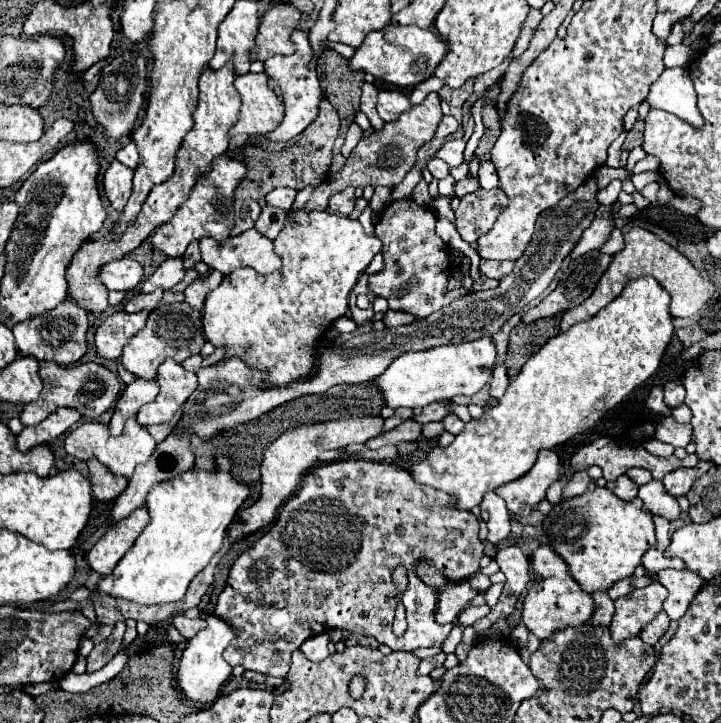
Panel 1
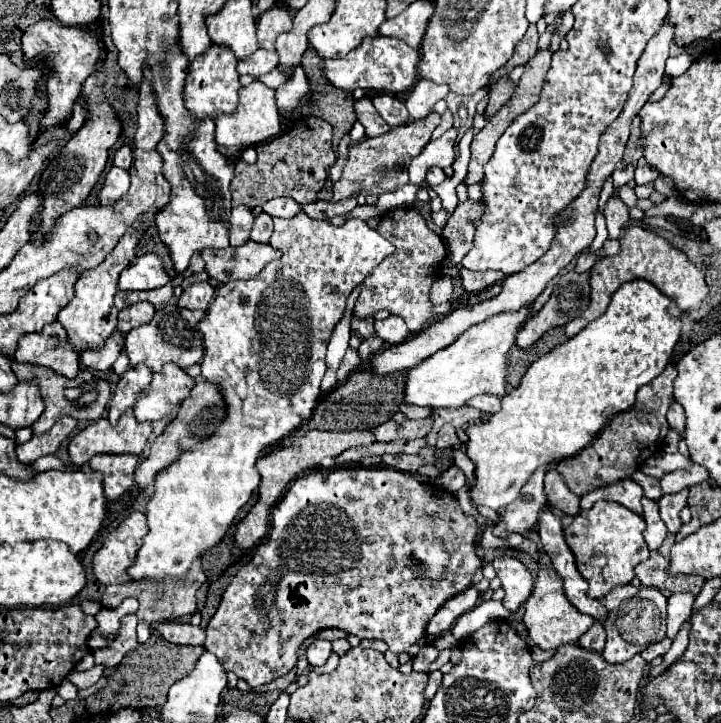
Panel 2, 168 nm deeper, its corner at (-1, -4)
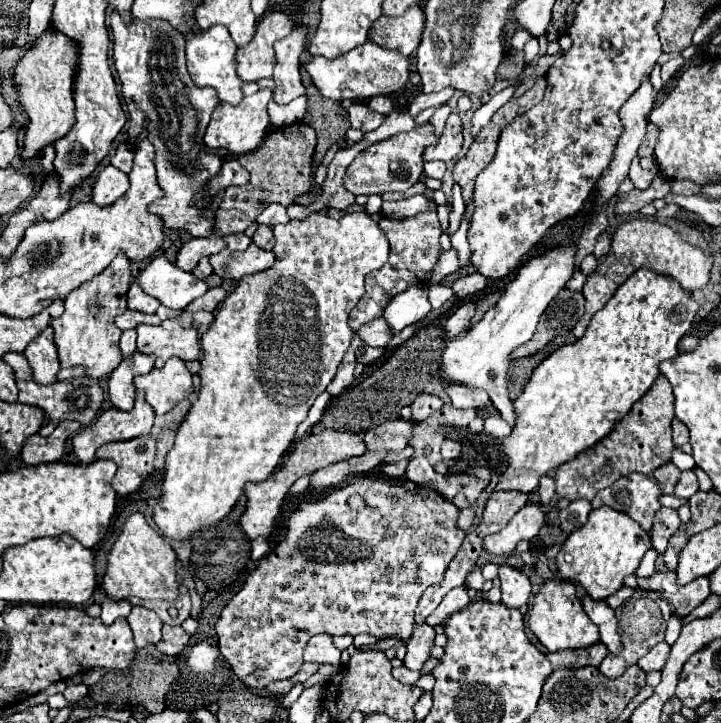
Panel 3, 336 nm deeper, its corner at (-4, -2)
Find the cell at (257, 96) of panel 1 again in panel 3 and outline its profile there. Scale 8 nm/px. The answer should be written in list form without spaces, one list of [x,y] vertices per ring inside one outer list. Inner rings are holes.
[[[259,89],[257,93],[245,97],[239,105],[227,105],[227,103],[219,103],[217,109],[213,111],[211,123],[207,127],[205,133],[205,145],[211,149],[217,147],[225,147],[227,151],[235,153],[235,155],[243,155],[251,149],[257,149],[263,143],[263,137],[269,129],[269,113],[267,113],[267,103],[273,97],[271,89]]]

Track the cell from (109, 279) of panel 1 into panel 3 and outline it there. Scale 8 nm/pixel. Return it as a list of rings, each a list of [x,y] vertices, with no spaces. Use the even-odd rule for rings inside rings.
[[[165,257],[149,259],[135,281],[145,293],[157,297],[163,305],[181,311],[207,291],[207,285],[201,279],[193,277],[193,273],[181,271]]]

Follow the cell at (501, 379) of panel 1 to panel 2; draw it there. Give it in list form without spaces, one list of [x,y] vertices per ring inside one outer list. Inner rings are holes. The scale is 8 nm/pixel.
[[[478,395],[476,399],[470,399],[466,405],[474,407],[482,413],[498,413],[500,411],[500,399],[494,395]]]

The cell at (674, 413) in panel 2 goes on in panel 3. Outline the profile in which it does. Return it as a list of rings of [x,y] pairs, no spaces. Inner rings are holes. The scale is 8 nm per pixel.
[[[673,419],[673,443],[681,447],[687,441],[689,441],[689,429],[687,429],[687,425],[683,425],[679,419]]]

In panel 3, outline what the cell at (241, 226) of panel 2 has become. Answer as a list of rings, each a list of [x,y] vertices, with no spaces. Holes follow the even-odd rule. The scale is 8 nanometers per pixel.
[[[245,233],[227,235],[227,237],[223,237],[223,241],[227,243],[227,247],[229,247],[231,251],[245,251],[245,249],[249,247],[249,243],[251,243],[251,239],[249,239]]]

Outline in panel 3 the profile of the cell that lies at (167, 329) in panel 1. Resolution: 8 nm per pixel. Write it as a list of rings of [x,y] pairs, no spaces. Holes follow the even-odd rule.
[[[183,311],[161,325],[137,325],[137,351],[155,355],[155,367],[161,367],[169,357],[195,361],[201,357],[197,325],[211,321],[213,317],[207,311]]]

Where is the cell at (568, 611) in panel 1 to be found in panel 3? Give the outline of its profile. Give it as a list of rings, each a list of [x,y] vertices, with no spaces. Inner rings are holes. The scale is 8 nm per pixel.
[[[547,579],[539,593],[533,597],[533,605],[529,611],[529,629],[547,647],[547,651],[581,649],[599,641],[599,629],[583,611],[575,585],[571,581],[561,579]]]

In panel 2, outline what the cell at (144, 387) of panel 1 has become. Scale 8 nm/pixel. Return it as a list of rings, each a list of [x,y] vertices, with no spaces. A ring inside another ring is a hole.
[[[140,363],[136,367],[130,367],[118,381],[112,399],[108,403],[108,419],[112,425],[118,423],[118,419],[124,415],[124,411],[128,407],[136,405],[136,399],[140,395],[140,391],[148,389],[148,379],[152,379],[152,371]]]

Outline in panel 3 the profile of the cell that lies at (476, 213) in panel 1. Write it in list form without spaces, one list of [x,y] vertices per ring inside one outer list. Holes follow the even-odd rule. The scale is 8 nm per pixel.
[[[447,249],[445,253],[441,253],[441,257],[437,261],[437,267],[435,267],[435,271],[429,273],[427,281],[429,283],[439,283],[445,275],[455,273],[457,269],[459,269],[459,257],[457,257],[455,249]]]

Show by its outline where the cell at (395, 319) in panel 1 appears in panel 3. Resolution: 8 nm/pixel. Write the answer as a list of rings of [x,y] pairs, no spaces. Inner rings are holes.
[[[379,317],[375,321],[369,321],[357,333],[371,347],[387,347],[391,343],[391,339],[395,337],[391,327],[389,327],[389,323],[383,317]]]

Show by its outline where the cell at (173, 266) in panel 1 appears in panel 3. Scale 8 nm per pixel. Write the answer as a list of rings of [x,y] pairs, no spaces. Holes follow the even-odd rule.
[[[131,283],[129,293],[127,293],[127,305],[129,309],[135,311],[143,311],[143,313],[155,313],[159,309],[159,301],[147,293],[143,293],[143,289],[139,289],[139,285]]]

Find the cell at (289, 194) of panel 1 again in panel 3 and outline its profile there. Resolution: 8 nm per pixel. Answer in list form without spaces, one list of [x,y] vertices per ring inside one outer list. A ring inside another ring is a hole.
[[[271,203],[267,209],[263,209],[259,215],[257,215],[257,223],[261,225],[277,225],[277,223],[287,223],[289,221],[289,215],[287,215],[287,209],[279,203]]]

